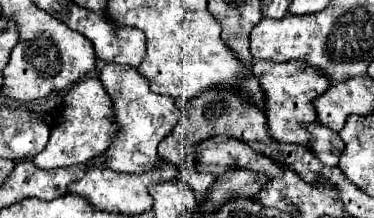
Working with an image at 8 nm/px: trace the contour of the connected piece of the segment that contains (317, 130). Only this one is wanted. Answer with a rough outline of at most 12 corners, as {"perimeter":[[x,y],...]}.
{"perimeter":[[320,123],[308,125],[308,149],[328,167],[336,167],[344,141]]}

